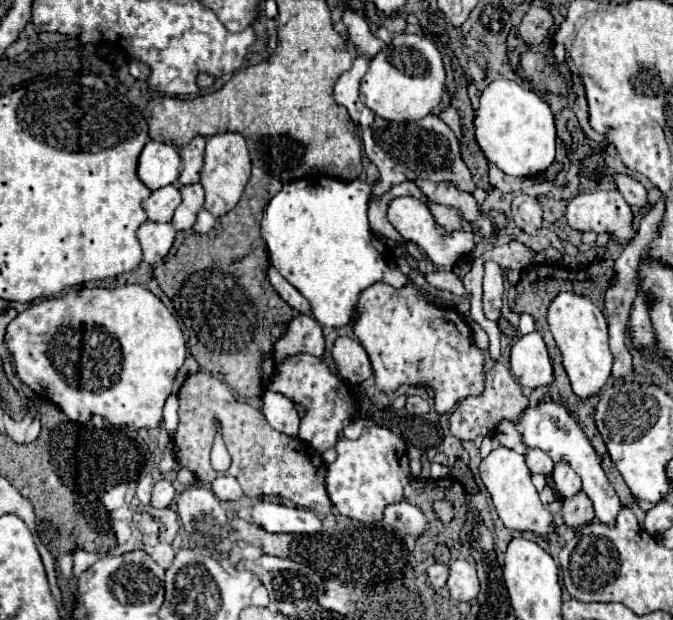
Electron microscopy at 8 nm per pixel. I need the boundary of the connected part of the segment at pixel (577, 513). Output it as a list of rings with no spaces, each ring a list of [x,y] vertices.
[[[583,490],[577,492],[575,496],[563,500],[563,518],[565,518],[567,526],[571,526],[571,528],[585,526],[595,518],[593,504]]]

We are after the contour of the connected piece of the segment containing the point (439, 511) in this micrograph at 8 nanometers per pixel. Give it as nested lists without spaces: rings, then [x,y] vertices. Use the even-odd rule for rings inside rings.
[[[437,500],[437,502],[433,502],[431,506],[433,506],[433,512],[437,514],[437,518],[439,518],[443,524],[449,524],[449,522],[453,520],[455,508],[453,508],[453,504],[451,504],[449,500]]]

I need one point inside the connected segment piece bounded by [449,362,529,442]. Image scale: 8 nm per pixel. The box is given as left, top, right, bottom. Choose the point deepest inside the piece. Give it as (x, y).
(503, 399)

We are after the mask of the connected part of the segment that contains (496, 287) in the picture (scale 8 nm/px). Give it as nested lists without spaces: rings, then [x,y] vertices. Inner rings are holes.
[[[485,262],[485,278],[483,278],[483,312],[489,320],[499,320],[499,312],[503,306],[503,268],[497,262]]]

